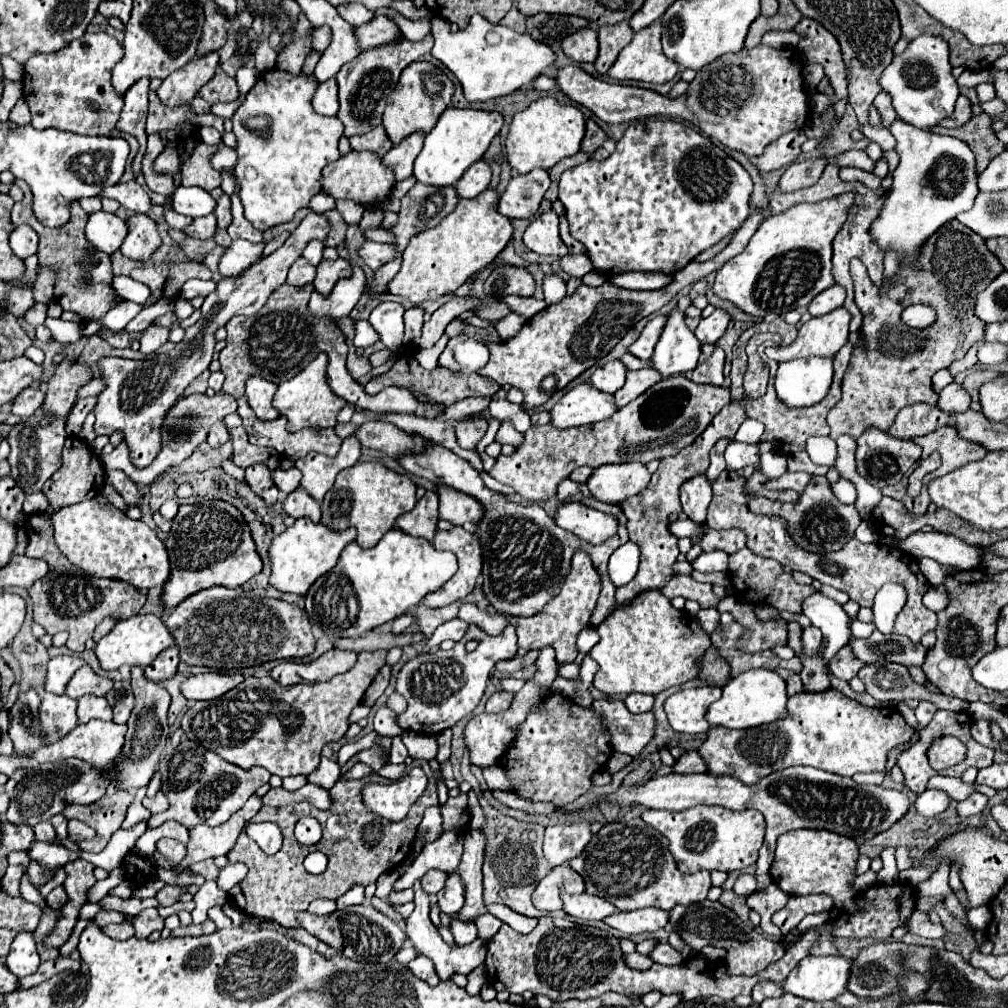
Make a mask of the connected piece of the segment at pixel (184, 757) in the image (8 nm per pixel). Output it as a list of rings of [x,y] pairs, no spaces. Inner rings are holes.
[[[192,740],[180,742],[180,746],[160,762],[160,774],[162,792],[166,794],[170,808],[162,814],[154,814],[146,822],[148,828],[160,826],[164,820],[176,820],[186,828],[196,824],[222,824],[228,816],[240,810],[262,784],[268,784],[270,780],[270,774],[264,768],[256,766],[252,770],[242,770]]]

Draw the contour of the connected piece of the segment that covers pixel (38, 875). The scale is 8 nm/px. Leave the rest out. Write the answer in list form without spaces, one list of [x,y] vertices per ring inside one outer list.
[[[30,862],[30,866],[28,866],[28,876],[30,876],[30,880],[32,880],[32,884],[34,884],[36,888],[40,888],[48,878],[52,878],[50,872],[42,872],[42,868],[40,868],[38,862]]]

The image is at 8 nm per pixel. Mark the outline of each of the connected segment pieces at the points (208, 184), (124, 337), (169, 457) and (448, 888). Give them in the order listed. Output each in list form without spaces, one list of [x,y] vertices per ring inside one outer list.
[[[196,142],[194,154],[182,166],[182,186],[200,186],[208,192],[218,188],[222,184],[222,176],[210,164],[210,160],[216,152],[218,152],[218,146],[208,146],[204,142]]]
[[[100,332],[100,336],[106,338],[114,348],[130,348],[130,342],[132,340],[138,340],[142,334],[128,334],[128,332],[112,334],[112,332]]]
[[[192,394],[188,398],[180,398],[180,402],[176,402],[176,406],[168,412],[168,418],[164,420],[164,450],[156,456],[156,460],[152,462],[152,466],[144,468],[144,470],[136,470],[130,462],[128,462],[128,448],[124,446],[124,442],[108,456],[102,456],[100,458],[100,464],[104,466],[104,470],[122,470],[124,474],[128,474],[128,478],[132,478],[136,484],[142,484],[142,486],[148,486],[152,484],[160,474],[164,474],[168,468],[180,464],[182,460],[186,460],[200,442],[206,440],[206,434],[210,430],[210,426],[214,422],[220,422],[224,420],[226,414],[230,412],[236,412],[236,400],[230,396],[230,394],[216,394],[212,398],[208,398],[206,394]]]
[[[452,874],[436,896],[438,896],[438,906],[444,914],[456,914],[464,906],[464,886],[460,882],[460,876]]]

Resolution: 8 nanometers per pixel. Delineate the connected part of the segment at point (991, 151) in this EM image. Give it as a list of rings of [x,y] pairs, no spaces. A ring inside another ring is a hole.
[[[980,114],[960,128],[948,130],[942,126],[934,126],[932,132],[944,134],[944,136],[954,136],[954,138],[966,142],[976,156],[976,172],[982,174],[986,170],[986,166],[990,164],[990,160],[1004,152],[1004,144],[994,136],[990,124],[992,124],[992,120],[986,114]]]

